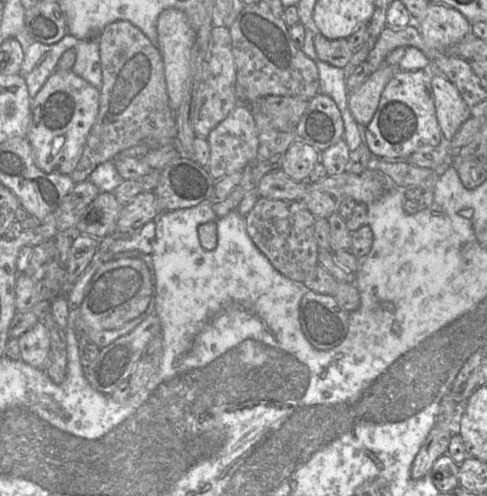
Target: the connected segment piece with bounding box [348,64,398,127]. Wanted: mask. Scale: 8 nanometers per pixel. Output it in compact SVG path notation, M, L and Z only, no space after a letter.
M383 64L370 73L358 88L349 91L348 107L360 127L366 127L372 120L381 94L397 69L398 66Z

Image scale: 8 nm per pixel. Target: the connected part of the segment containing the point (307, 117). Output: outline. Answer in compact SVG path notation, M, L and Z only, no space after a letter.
M320 92L311 98L295 133L297 138L320 152L343 139L344 124L333 99Z

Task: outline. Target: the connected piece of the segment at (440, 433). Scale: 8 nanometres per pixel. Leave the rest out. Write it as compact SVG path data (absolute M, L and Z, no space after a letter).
M434 425L412 463L412 479L420 479L431 472L435 461L447 454L453 435L451 432Z

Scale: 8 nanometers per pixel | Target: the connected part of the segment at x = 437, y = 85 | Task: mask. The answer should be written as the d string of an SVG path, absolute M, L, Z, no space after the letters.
M441 73L431 74L431 87L443 139L450 141L460 126L471 117L470 110L457 88Z

